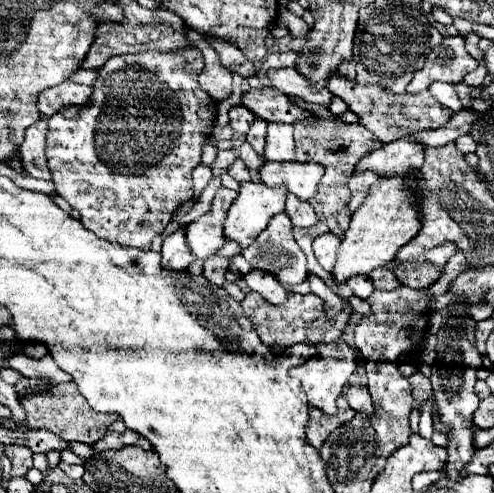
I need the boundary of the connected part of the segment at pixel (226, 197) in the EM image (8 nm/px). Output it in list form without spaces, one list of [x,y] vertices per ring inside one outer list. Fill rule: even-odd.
[[[221,187],[211,203],[211,209],[185,227],[187,245],[195,257],[207,259],[207,257],[215,255],[217,249],[221,249],[225,245],[223,221],[227,217],[231,203],[235,201],[235,197],[237,197],[237,191]]]

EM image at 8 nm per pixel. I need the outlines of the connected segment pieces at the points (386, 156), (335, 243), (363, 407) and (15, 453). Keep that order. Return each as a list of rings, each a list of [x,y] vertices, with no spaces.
[[[405,137],[371,151],[359,161],[357,169],[375,169],[375,173],[383,177],[383,173],[399,173],[399,169],[411,169],[411,165],[421,167],[423,159],[425,145],[415,137]]]
[[[333,233],[319,235],[319,237],[315,237],[315,241],[313,241],[313,253],[315,253],[319,265],[321,265],[325,271],[329,271],[329,273],[333,271],[337,249],[339,249],[339,237],[335,237]]]
[[[351,387],[347,391],[347,401],[353,411],[363,415],[373,415],[373,401],[367,387]]]
[[[7,445],[5,447],[5,455],[11,459],[13,469],[11,469],[11,477],[25,477],[25,473],[33,467],[33,451],[29,447],[23,445]]]

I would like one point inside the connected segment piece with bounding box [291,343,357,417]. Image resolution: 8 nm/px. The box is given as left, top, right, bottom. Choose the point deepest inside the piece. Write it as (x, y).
(322, 379)

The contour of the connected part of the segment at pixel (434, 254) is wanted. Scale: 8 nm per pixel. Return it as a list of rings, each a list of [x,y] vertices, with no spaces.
[[[445,243],[445,245],[439,245],[439,249],[429,249],[427,251],[427,259],[437,265],[437,267],[443,267],[447,263],[447,259],[451,255],[457,253],[457,247],[453,243]]]

